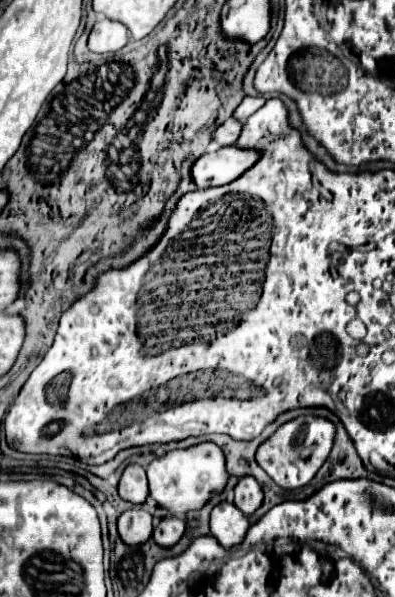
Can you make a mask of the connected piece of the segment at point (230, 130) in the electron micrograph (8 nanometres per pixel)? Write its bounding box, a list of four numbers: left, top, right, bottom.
[213,119,243,147]

